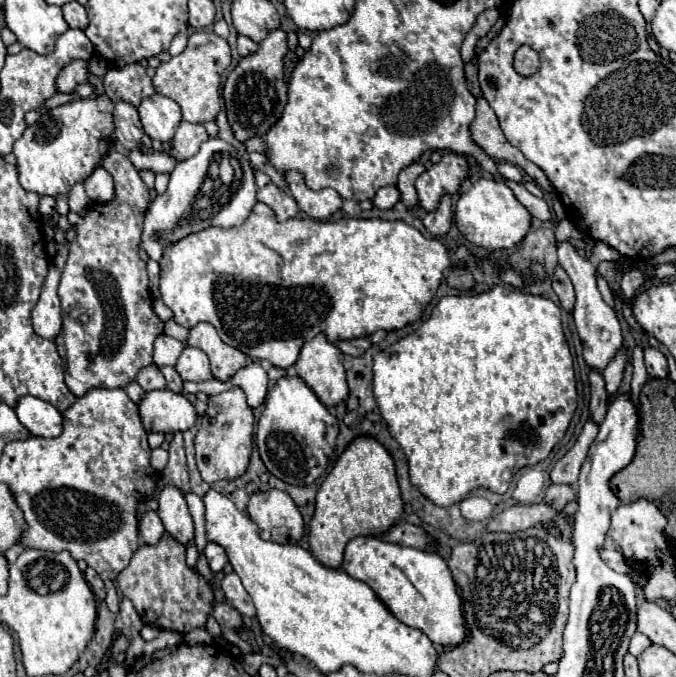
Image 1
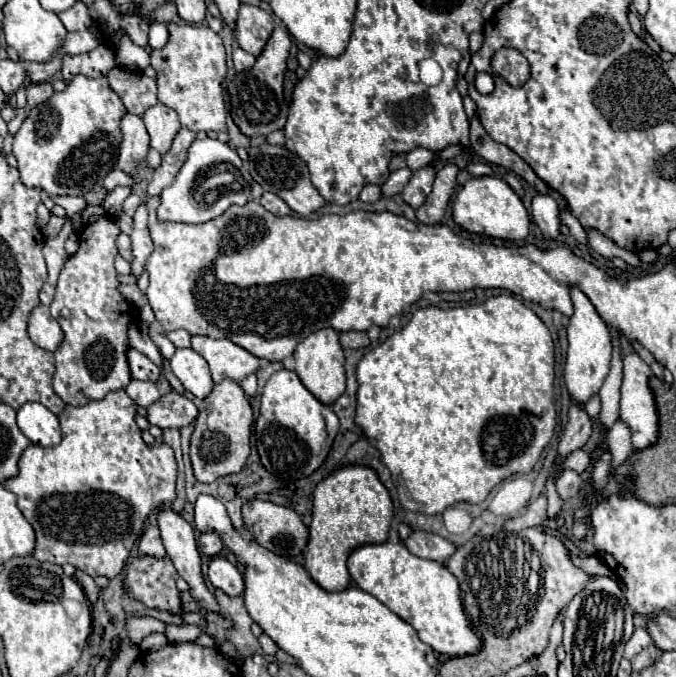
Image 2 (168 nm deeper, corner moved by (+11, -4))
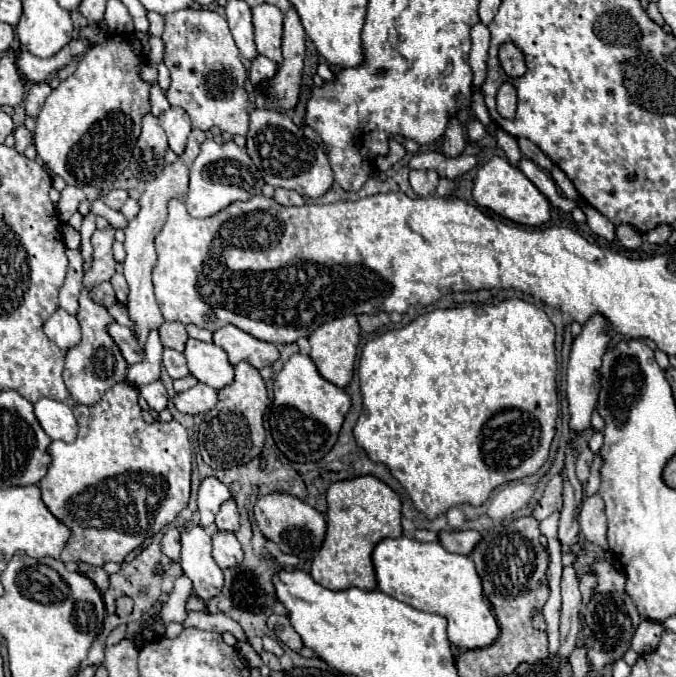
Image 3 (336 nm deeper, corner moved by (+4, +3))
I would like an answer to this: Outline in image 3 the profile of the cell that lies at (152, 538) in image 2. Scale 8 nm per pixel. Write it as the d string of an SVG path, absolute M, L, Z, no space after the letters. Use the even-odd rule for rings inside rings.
M170 528L164 538L162 538L162 552L172 558L178 560L180 558L180 532L176 528Z

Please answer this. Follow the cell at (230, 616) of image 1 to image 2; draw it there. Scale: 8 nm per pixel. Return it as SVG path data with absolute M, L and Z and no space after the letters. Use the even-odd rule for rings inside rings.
M159 509L157 523L159 523L165 551L173 561L177 573L189 583L191 595L195 597L195 601L205 611L219 613L215 595L207 591L201 577L201 555L197 551L195 529L173 509Z

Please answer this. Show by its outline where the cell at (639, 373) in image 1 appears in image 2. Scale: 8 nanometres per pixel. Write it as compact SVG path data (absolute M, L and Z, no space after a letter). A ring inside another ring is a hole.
M617 419L613 423L613 427L609 429L607 437L605 437L611 455L613 455L613 469L619 467L633 451L633 443L631 443L631 429L627 423L623 423L621 419Z

